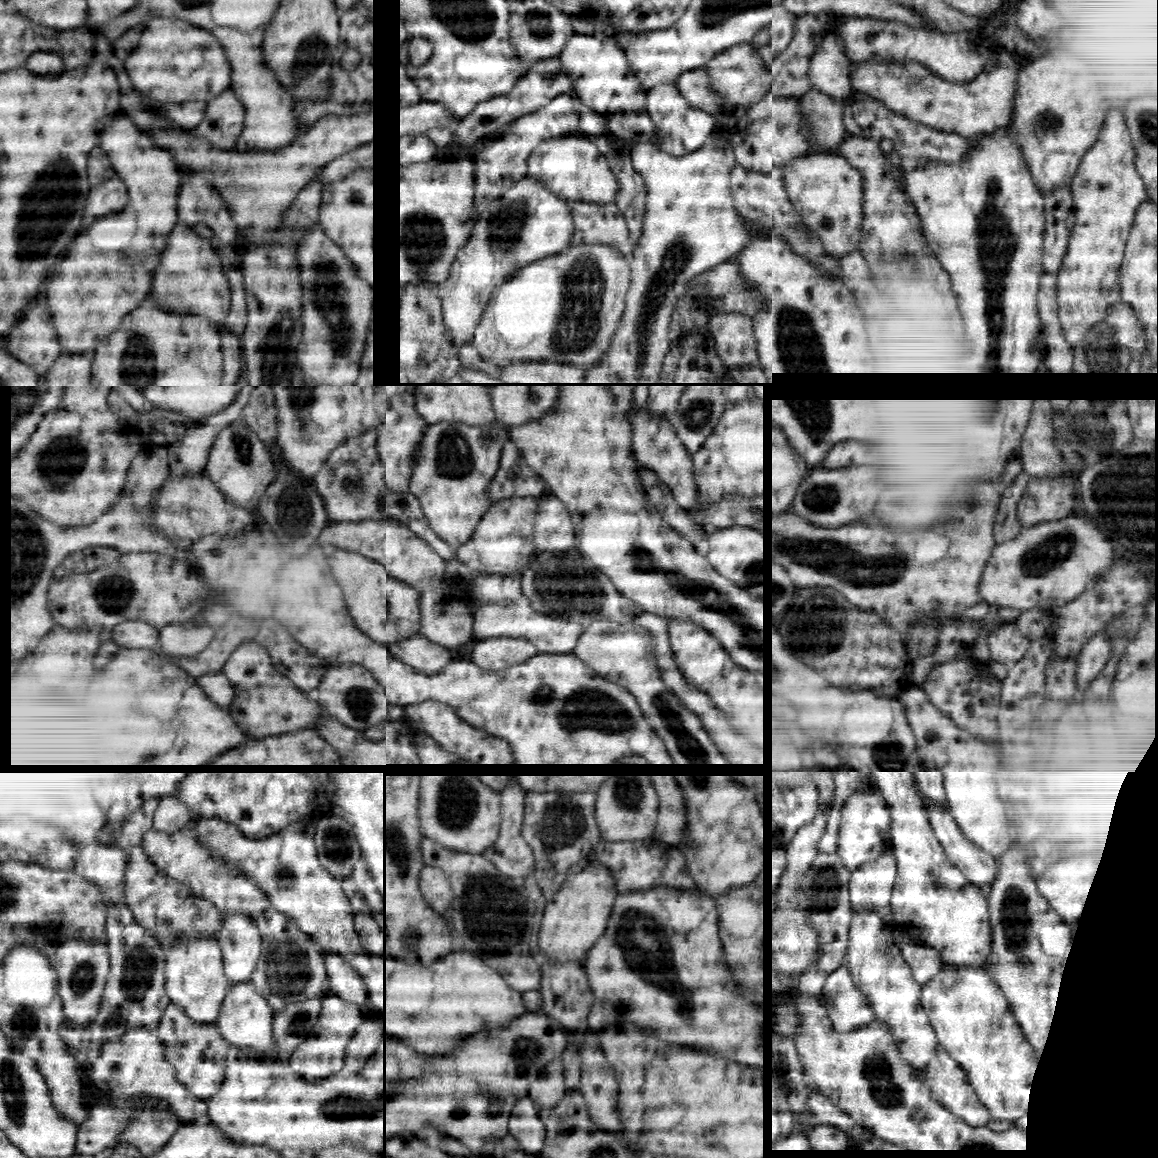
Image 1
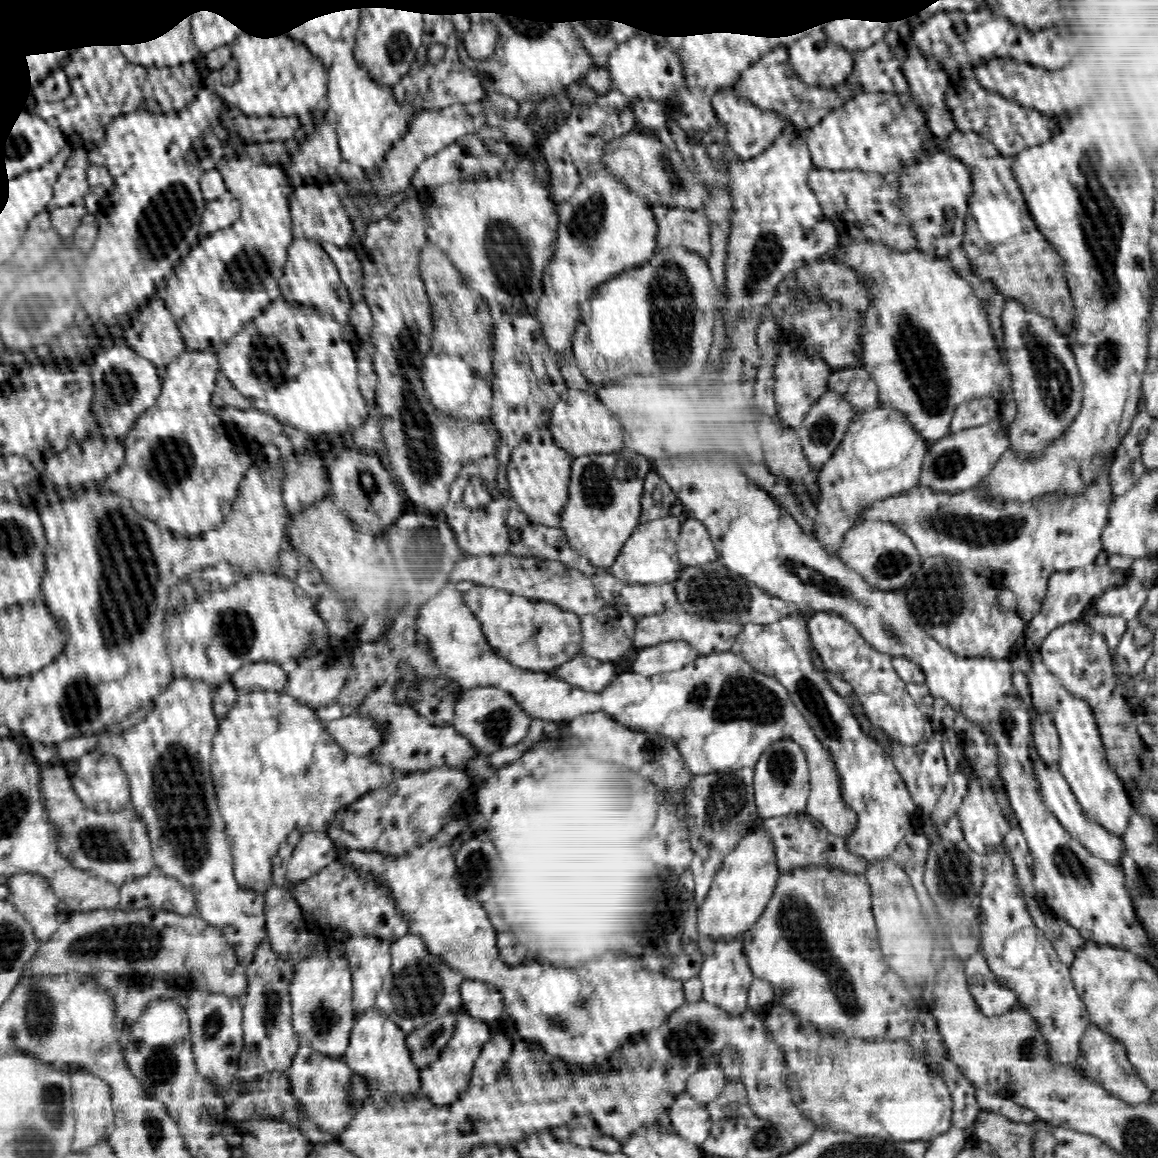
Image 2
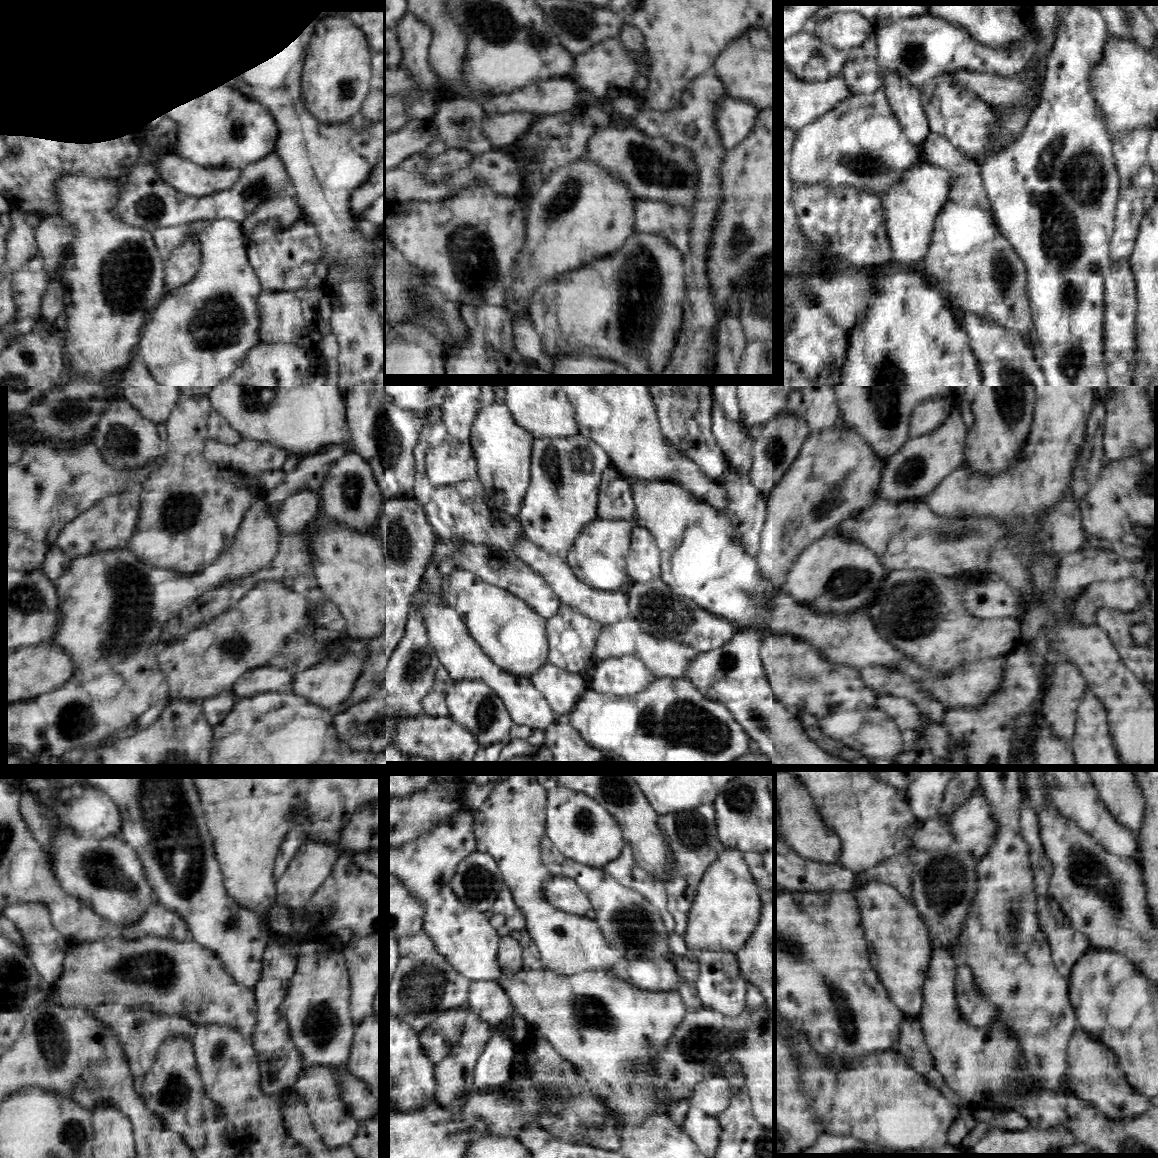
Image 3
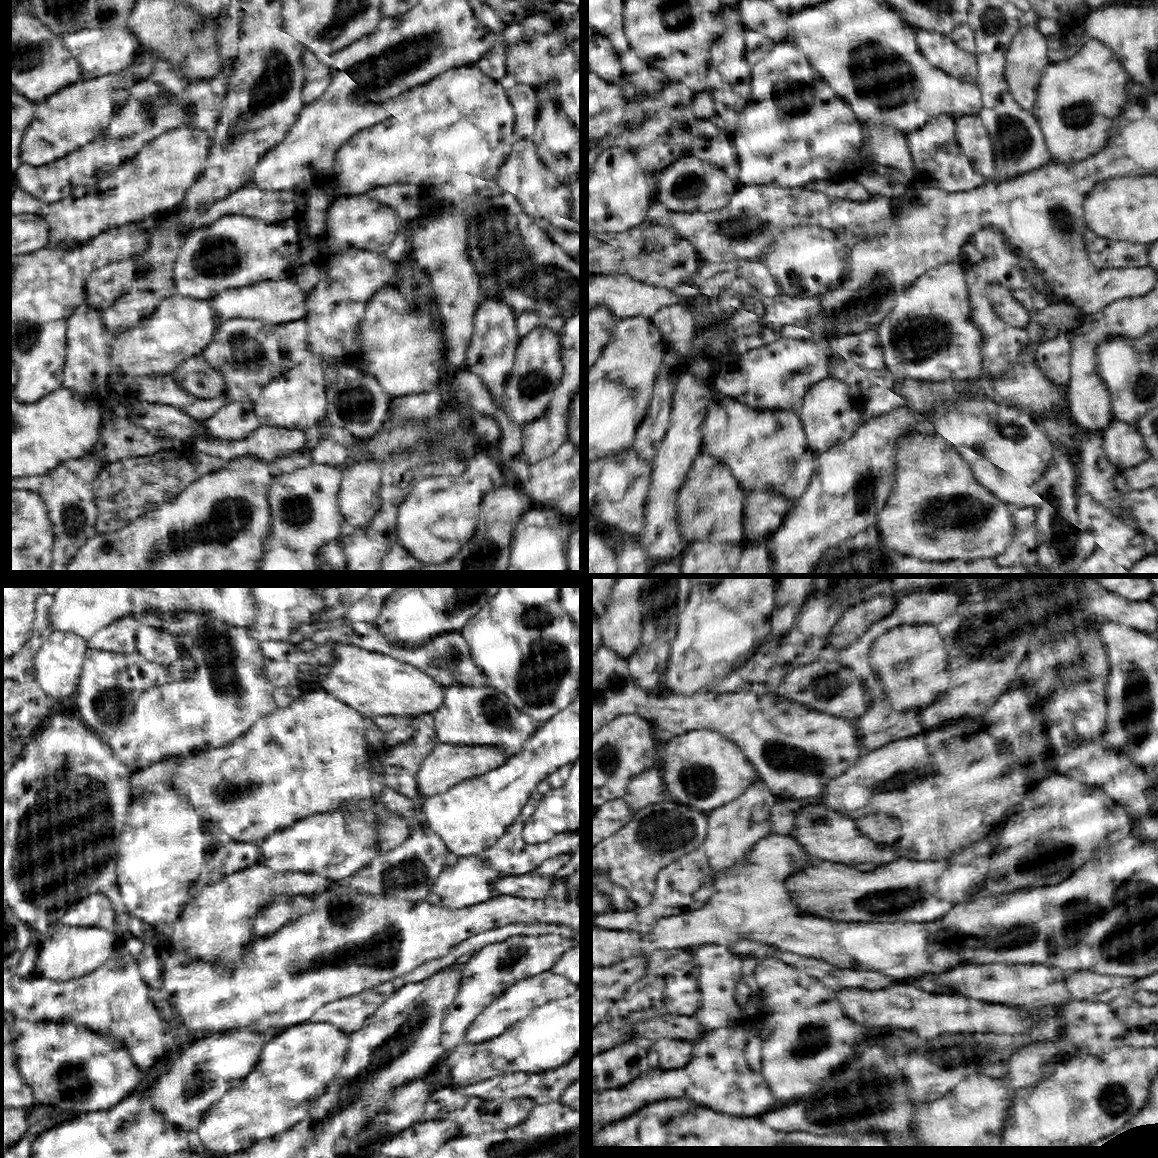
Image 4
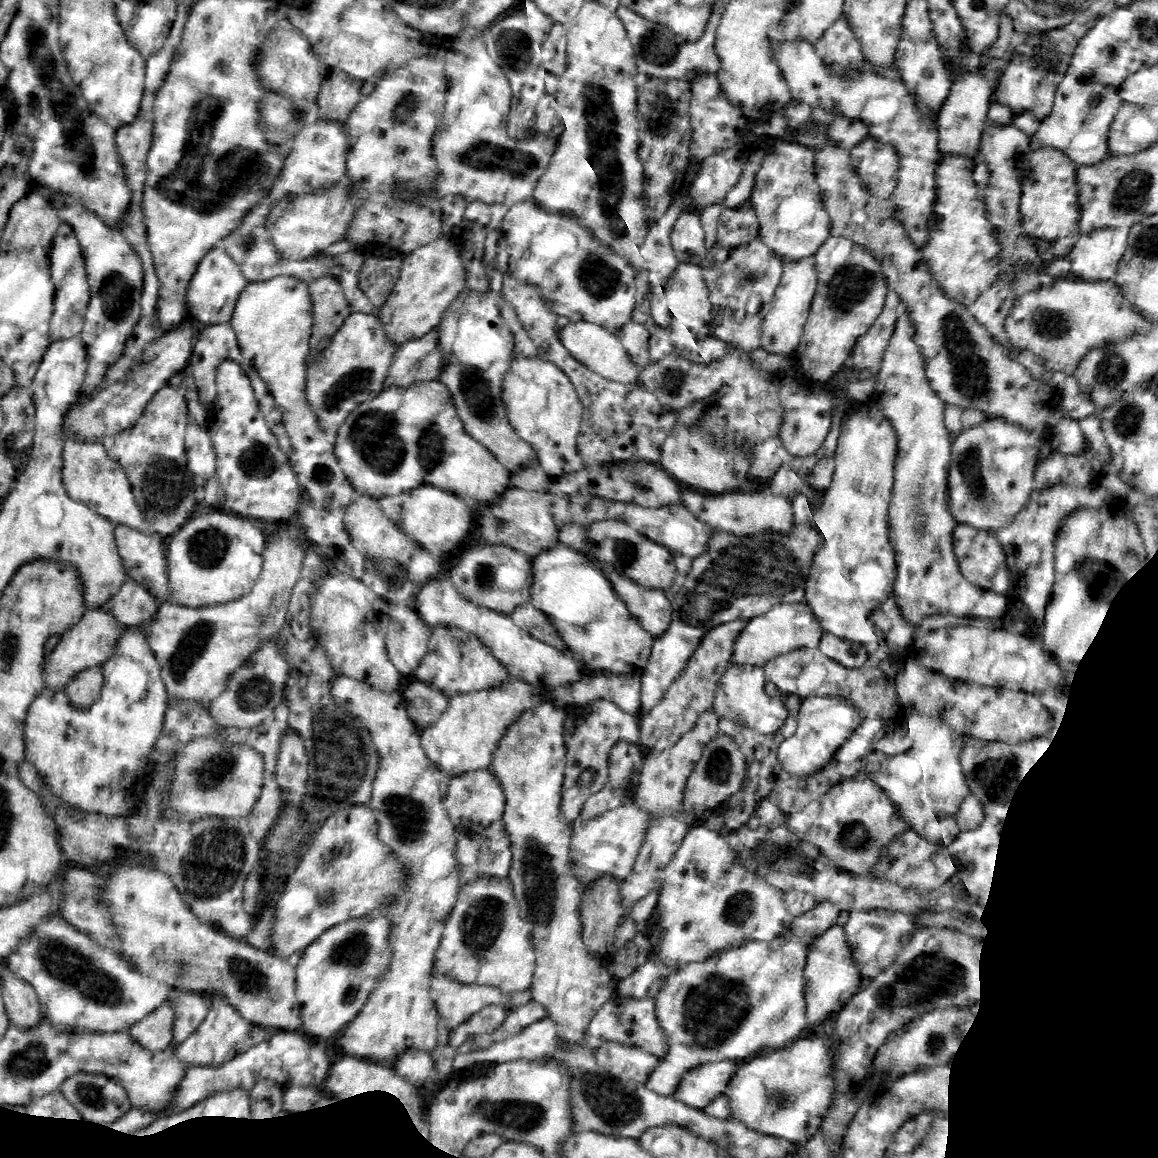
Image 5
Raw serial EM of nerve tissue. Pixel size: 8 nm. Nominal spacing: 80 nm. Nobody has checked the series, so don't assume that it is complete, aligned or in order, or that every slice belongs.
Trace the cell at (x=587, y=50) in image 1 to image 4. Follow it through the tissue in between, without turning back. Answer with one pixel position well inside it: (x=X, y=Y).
(x=1125, y=448)

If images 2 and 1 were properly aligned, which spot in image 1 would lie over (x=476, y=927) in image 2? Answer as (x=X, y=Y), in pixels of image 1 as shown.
(x=341, y=909)

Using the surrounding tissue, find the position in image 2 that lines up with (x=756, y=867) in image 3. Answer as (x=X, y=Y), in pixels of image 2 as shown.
(x=787, y=832)

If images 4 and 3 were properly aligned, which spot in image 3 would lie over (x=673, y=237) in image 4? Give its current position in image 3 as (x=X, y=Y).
(x=393, y=518)

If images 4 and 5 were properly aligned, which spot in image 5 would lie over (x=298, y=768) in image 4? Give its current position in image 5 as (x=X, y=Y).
(x=391, y=181)

